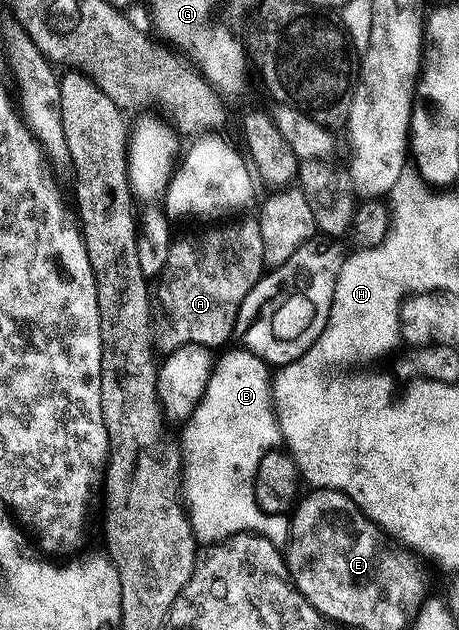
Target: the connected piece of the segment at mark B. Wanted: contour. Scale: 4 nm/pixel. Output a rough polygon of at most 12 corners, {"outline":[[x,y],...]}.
{"outline":[[214,358],[182,426],[183,500],[210,547],[238,533],[286,546],[257,507],[257,463],[283,436],[272,370]]}

